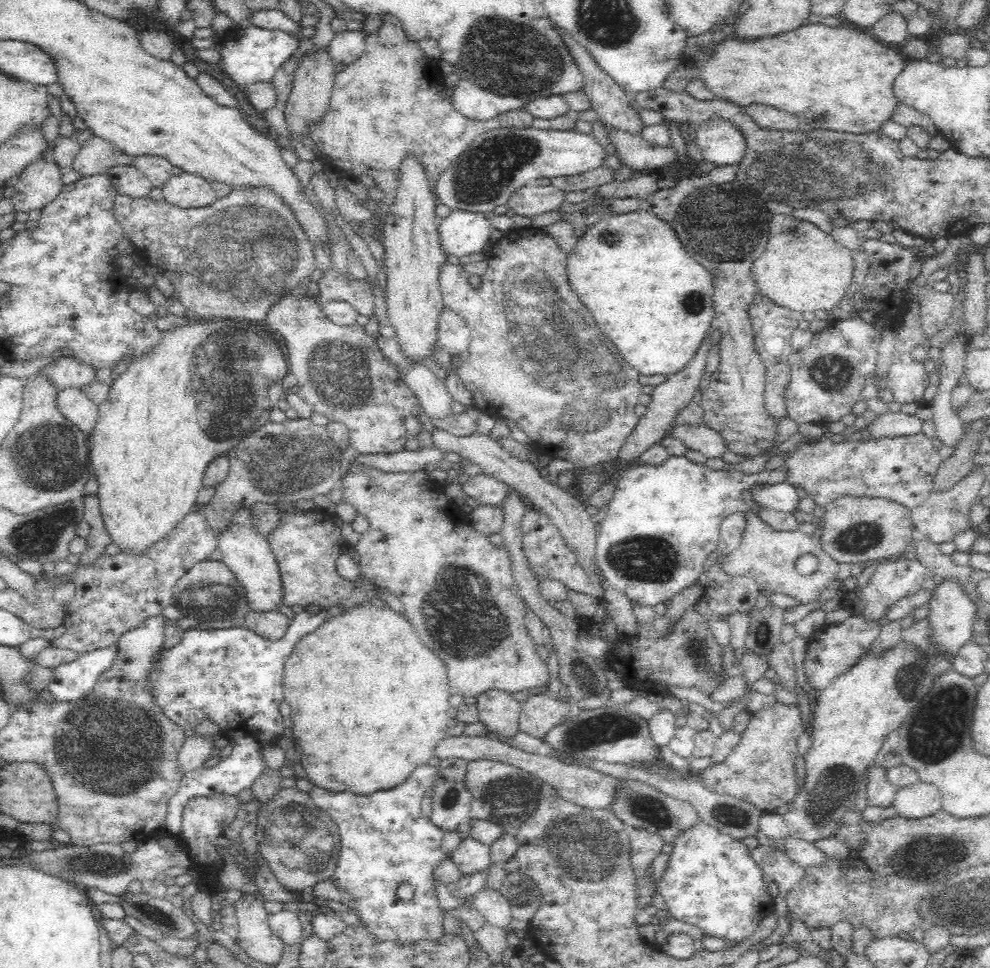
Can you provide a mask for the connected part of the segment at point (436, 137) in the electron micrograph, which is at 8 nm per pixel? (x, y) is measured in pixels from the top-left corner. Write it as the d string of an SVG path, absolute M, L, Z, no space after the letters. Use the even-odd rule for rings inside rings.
M387 15L376 32L365 33L365 51L362 56L335 74L331 102L326 118L312 126L311 138L321 154L350 174L367 174L372 177L384 194L394 194L399 181L401 158L406 153L416 153L426 167L432 191L437 178L455 161L467 146L480 134L496 128L532 127L534 116L523 109L510 110L490 120L466 118L450 105L450 96L438 72L437 61L429 58L418 41L410 39L397 18Z

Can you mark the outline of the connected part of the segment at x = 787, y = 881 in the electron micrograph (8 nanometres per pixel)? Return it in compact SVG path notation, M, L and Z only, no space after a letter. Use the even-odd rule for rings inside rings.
M759 847L752 850L751 856L762 867L767 879L778 884L781 898L794 886L798 886L802 882L802 878L806 876L806 868L796 864L780 850Z

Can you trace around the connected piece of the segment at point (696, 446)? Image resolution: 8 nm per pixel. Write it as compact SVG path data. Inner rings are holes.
M706 423L700 424L673 424L671 434L686 449L693 449L707 458L722 458L727 452L724 440L720 434L709 428Z

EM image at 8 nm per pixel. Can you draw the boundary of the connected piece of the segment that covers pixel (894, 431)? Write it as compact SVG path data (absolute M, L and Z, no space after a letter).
M887 411L877 415L868 426L868 434L876 441L885 437L902 437L922 432L923 420L916 415L907 415L901 411Z

